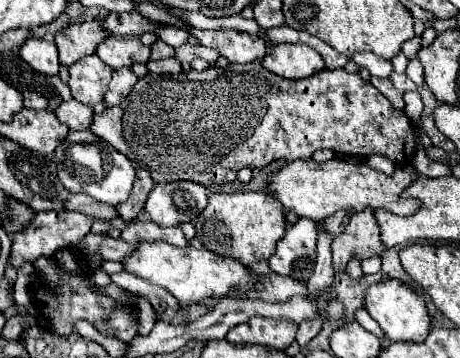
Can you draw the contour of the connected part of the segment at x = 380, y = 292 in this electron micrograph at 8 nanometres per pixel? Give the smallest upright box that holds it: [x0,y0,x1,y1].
[365,278,429,340]

